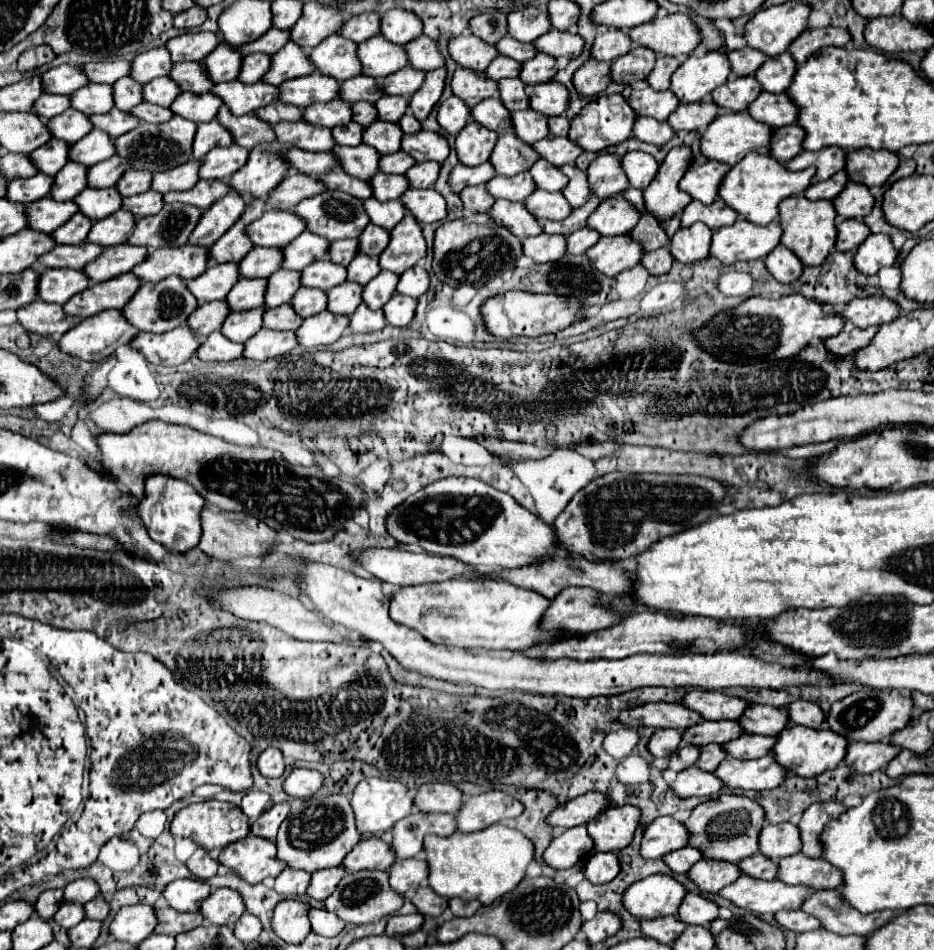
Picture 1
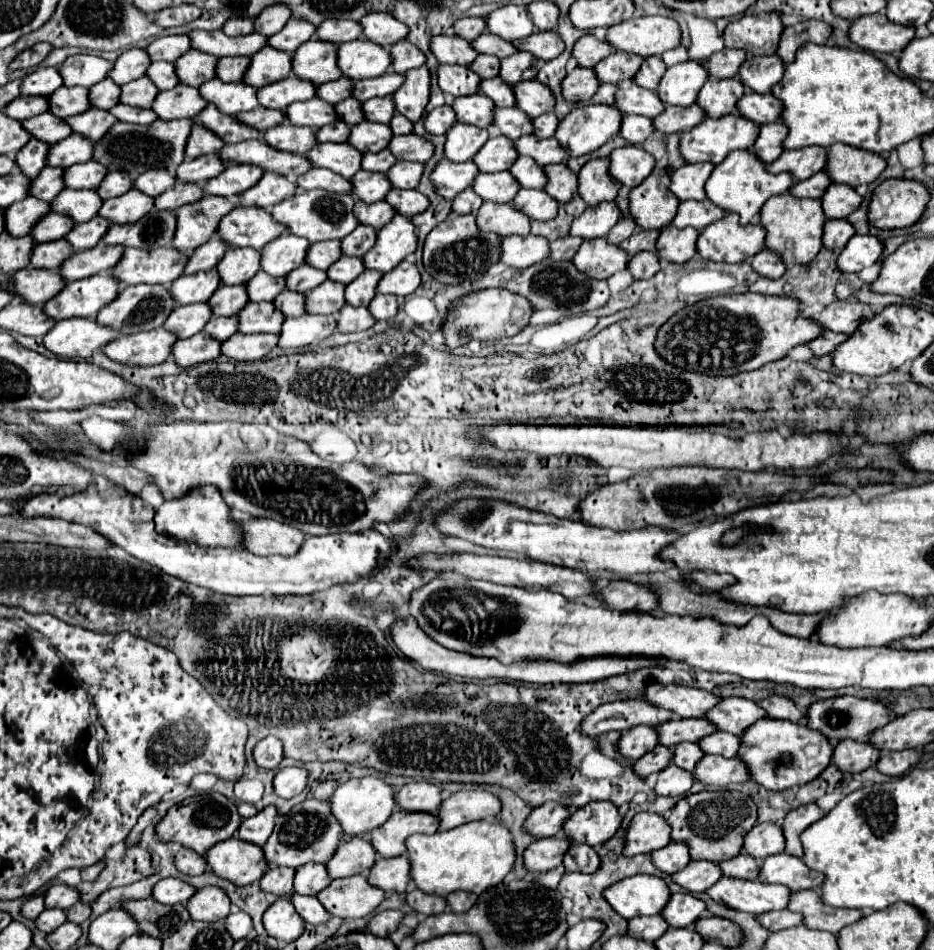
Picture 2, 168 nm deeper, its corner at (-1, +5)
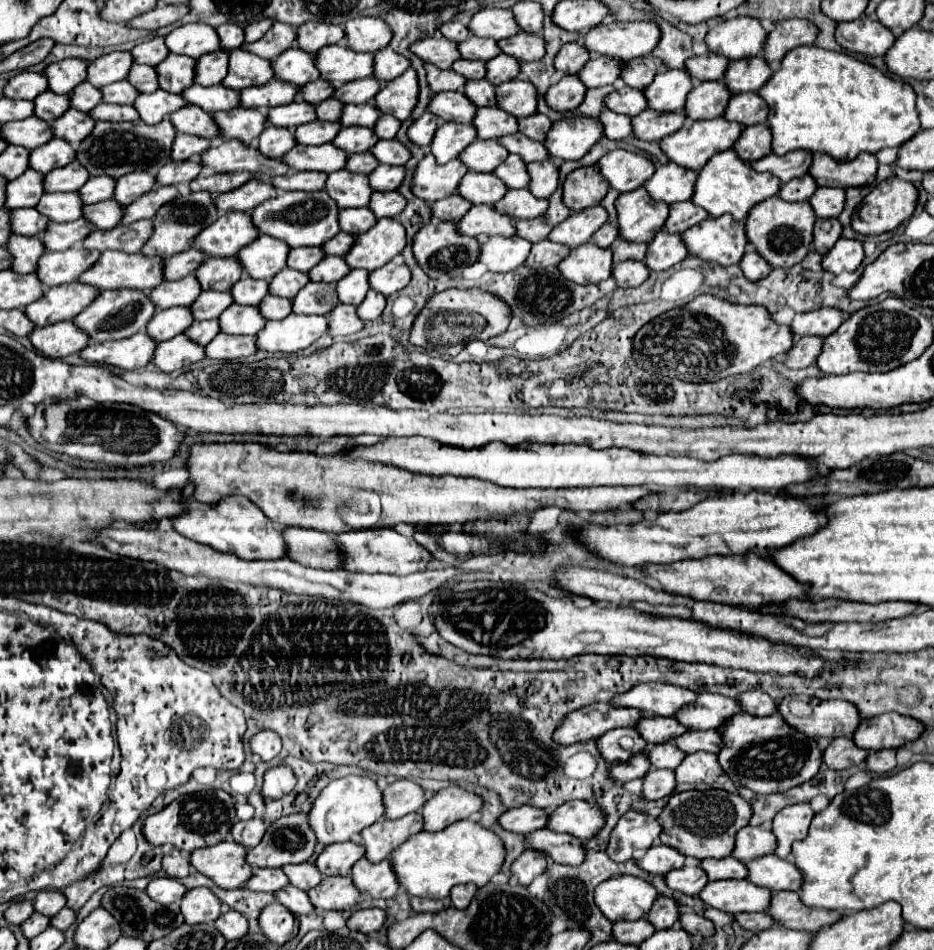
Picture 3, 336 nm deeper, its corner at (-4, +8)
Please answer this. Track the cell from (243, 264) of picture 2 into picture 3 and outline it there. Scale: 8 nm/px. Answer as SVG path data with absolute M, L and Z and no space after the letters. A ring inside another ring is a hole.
M206 259L194 273L202 291L230 291L230 287L242 277L234 259Z

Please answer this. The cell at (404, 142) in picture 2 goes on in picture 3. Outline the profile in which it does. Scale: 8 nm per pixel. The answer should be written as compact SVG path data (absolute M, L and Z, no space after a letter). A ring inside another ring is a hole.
M396 139L378 141L370 149L370 153L376 157L378 163L386 163L386 165L404 165L410 159L410 151Z

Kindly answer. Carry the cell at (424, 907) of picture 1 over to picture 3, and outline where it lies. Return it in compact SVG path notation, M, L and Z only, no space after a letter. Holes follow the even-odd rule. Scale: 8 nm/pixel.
M412 897L410 905L416 913L436 913L444 911L450 907L450 897L446 899L422 899L422 897Z

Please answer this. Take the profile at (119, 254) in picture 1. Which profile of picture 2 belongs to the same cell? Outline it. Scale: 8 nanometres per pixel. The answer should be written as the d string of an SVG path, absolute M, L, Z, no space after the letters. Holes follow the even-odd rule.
M99 242L95 248L71 254L71 258L59 268L59 272L69 282L89 278L99 272L111 272L111 268L119 264L119 258L123 258L123 250L125 250L123 246L111 246Z

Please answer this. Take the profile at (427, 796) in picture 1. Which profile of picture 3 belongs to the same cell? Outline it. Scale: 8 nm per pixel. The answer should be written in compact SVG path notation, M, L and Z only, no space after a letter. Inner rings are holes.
M398 779L382 791L382 801L384 801L384 817L400 819L408 813L420 811L426 799L422 787L418 787L414 781Z

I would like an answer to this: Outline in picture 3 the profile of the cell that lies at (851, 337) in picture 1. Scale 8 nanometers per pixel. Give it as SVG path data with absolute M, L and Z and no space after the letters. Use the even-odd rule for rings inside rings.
M810 335L806 339L796 339L784 359L784 365L788 369L804 369L814 363L814 355L818 355L820 349L822 349L822 337L814 339L814 335Z

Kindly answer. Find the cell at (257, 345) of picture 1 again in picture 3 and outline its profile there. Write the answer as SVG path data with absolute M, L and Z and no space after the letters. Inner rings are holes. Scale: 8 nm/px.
M218 333L216 339L212 339L206 347L204 353L208 359L238 359L256 353L258 349L254 347L254 337L234 337L234 335L222 335Z

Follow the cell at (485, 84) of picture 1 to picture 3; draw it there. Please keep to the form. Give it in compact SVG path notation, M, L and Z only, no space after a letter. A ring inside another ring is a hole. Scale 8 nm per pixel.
M426 65L426 79L428 79L428 85L434 93L438 93L438 91L462 91L462 87L466 83L462 79L462 75L454 73L452 69L438 71L436 67L430 67L430 65Z

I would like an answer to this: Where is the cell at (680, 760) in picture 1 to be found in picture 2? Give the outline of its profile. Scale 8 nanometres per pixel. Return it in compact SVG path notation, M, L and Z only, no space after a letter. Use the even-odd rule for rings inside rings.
M657 746L653 752L649 752L643 758L639 758L633 768L635 768L635 772L639 776L647 778L649 774L657 774L657 772L665 770L673 762L673 756L675 756L673 748L669 748L669 746Z

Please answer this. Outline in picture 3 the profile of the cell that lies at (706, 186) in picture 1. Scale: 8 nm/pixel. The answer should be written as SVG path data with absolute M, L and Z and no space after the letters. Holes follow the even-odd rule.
M666 163L654 171L654 175L644 183L644 189L654 201L668 205L688 201L694 193L694 173L676 163Z

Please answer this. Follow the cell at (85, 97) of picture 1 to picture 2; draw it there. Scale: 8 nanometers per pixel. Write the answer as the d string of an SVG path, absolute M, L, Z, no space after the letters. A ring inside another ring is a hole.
M61 86L59 90L55 90L55 94L49 96L49 100L51 100L49 112L53 112L59 118L77 116L91 108L89 90L81 88L81 86L71 86L71 88Z

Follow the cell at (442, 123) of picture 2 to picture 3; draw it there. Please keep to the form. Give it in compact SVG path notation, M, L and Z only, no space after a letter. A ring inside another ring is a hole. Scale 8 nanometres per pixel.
M426 111L420 119L416 119L416 121L408 127L406 135L408 135L408 139L410 139L414 145L418 145L418 147L428 147L428 145L430 145L430 139L434 137L434 127L436 127L436 119L434 119L434 115L430 115L430 113Z

